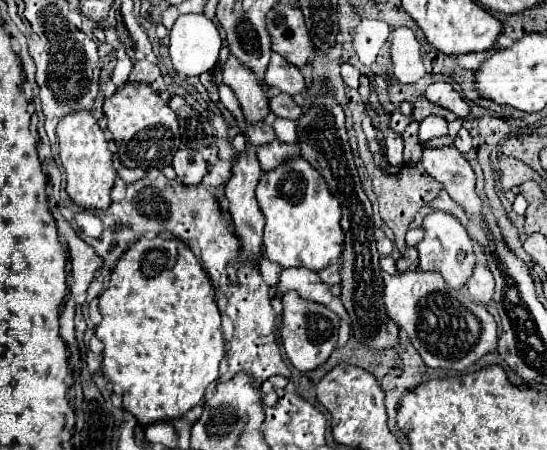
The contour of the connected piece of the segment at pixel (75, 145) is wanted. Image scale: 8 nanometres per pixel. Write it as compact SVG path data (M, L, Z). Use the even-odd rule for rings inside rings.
M76 111L60 119L56 127L58 135L58 155L66 171L66 193L68 197L86 211L108 209L110 207L110 191L114 187L116 171L112 167L112 153L108 151L108 141L104 131L98 127L96 119L90 111Z

